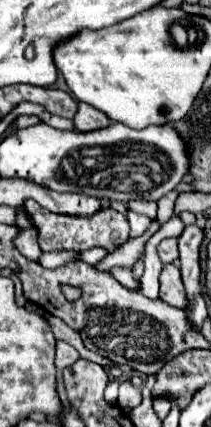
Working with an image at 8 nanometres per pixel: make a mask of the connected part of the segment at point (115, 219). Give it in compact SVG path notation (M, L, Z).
M26 200L24 208L32 216L34 226L38 228L38 242L40 242L40 248L44 252L50 252L50 250L76 250L76 252L84 252L84 250L94 248L94 246L104 246L108 250L114 250L114 248L118 248L120 244L126 242L128 232L130 232L130 224L128 224L126 216L122 216L114 208L102 208L102 210L98 210L92 216L54 214L54 212L42 208L34 200Z

